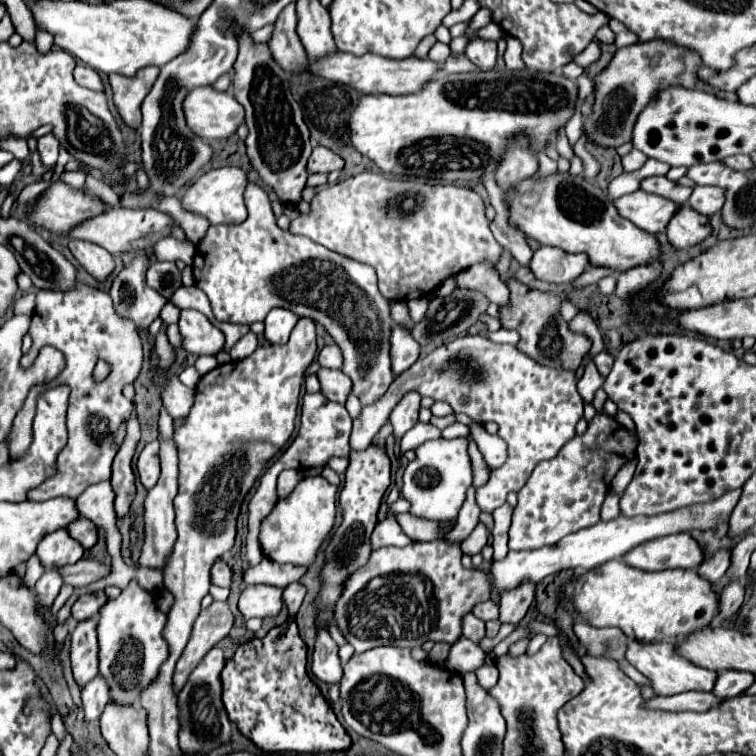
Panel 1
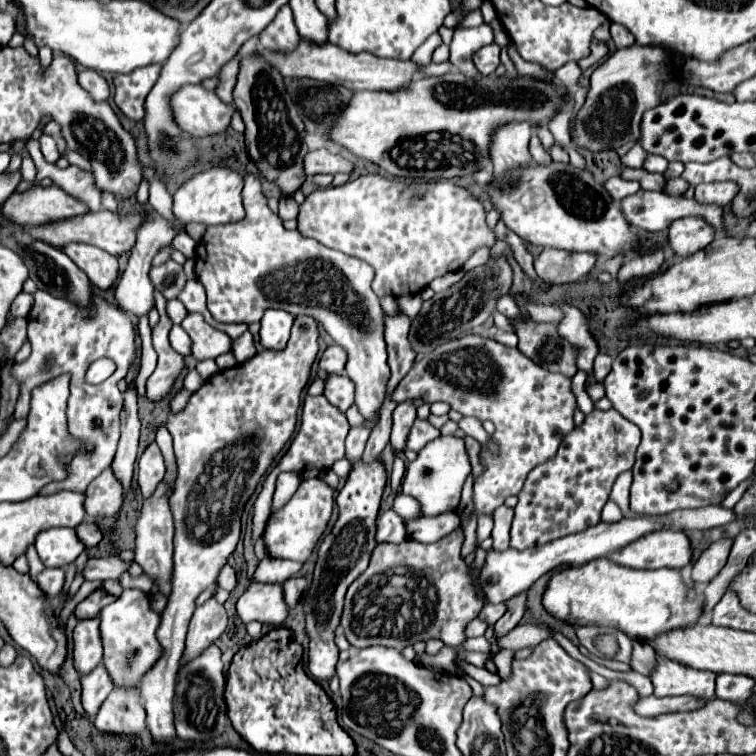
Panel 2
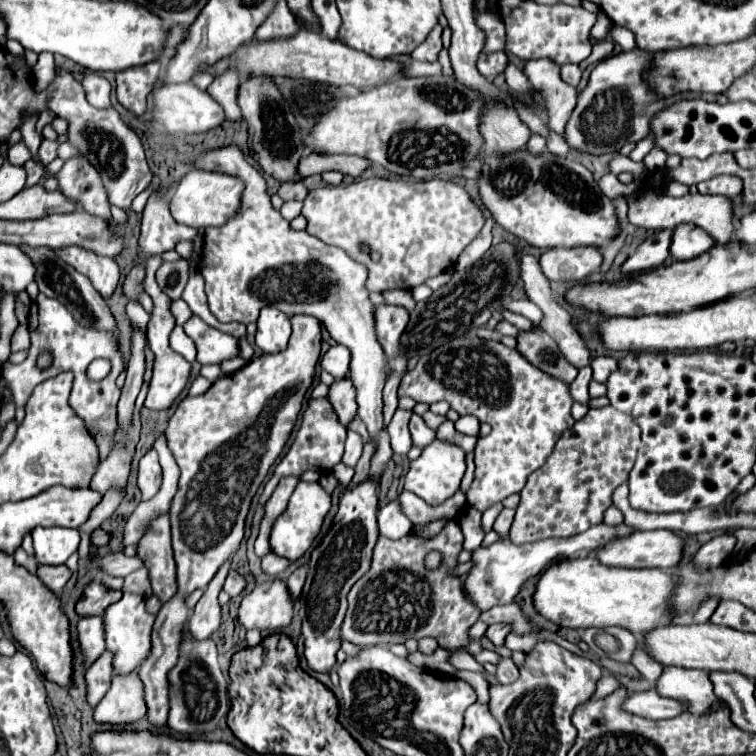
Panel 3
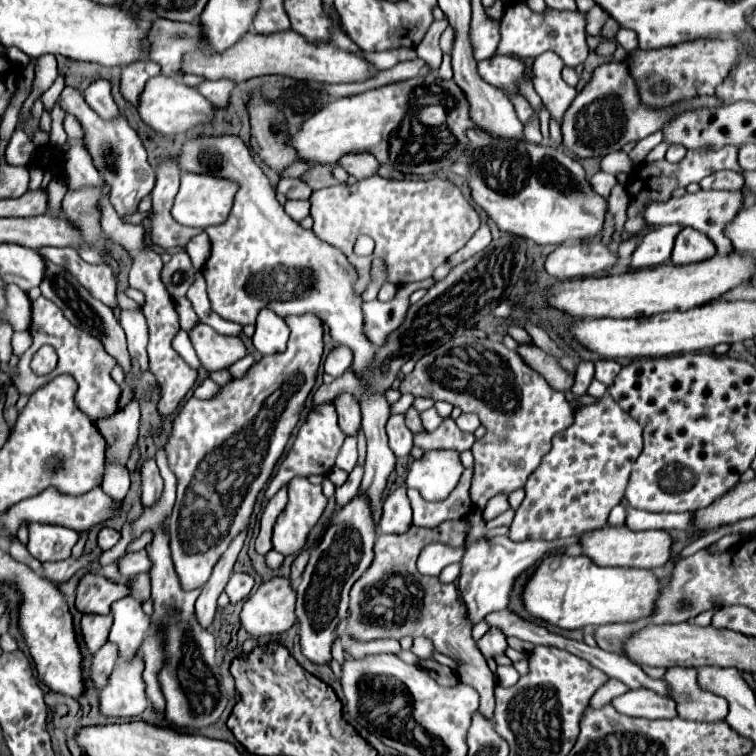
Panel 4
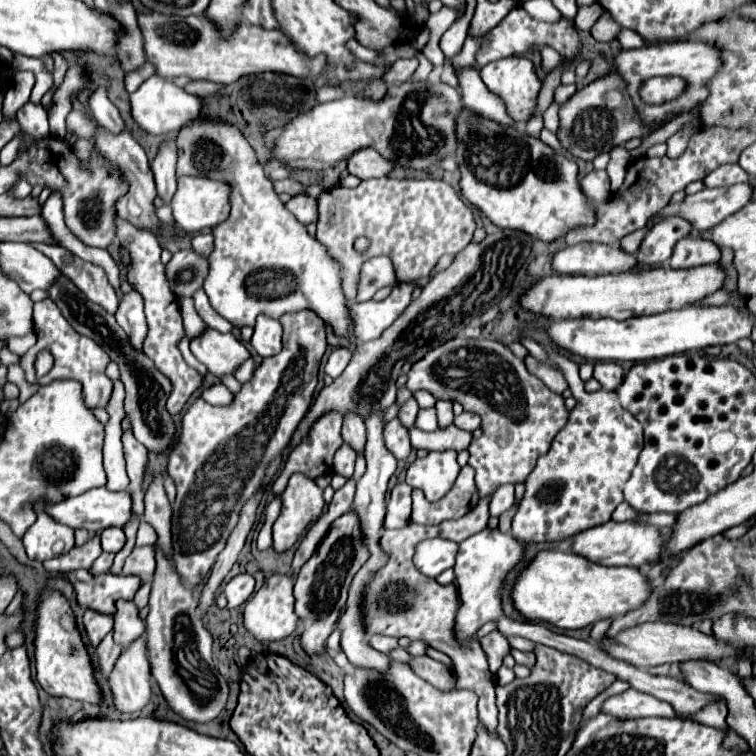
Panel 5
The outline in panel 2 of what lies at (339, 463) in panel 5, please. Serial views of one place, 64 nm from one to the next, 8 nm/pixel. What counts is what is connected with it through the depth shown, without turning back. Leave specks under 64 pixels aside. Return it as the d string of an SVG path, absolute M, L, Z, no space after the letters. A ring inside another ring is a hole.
M366 422L364 428L352 428L350 430L350 434L346 438L346 460L350 460L352 464L360 460L360 456L364 452L364 446L366 446L366 440L368 440L368 436L370 436L374 426L376 424Z

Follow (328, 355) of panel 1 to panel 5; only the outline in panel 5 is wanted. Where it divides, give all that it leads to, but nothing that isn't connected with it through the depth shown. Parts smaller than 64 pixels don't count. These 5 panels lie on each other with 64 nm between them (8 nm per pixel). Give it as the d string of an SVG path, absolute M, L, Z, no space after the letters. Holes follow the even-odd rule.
M346 346L336 348L336 350L330 354L328 362L326 362L326 374L332 376L332 378L340 376L340 372L344 372L344 368L348 366L350 358L352 358L352 350L350 350L350 348L346 348Z

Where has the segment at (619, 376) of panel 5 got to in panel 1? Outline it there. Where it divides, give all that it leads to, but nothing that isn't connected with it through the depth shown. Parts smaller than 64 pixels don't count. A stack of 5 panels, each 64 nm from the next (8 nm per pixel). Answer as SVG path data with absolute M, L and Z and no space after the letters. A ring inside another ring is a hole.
M600 352L598 356L596 356L596 366L598 366L598 372L600 372L600 376L604 378L604 376L608 376L608 372L610 372L610 368L612 368L612 356L608 354L608 352Z

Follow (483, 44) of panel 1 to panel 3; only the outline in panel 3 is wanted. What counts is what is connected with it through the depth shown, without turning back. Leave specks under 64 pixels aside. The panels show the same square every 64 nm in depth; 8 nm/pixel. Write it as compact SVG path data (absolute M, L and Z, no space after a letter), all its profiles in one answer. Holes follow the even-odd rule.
M494 52L494 54L480 54L478 58L478 70L484 78L494 80L498 74L502 74L508 66L508 56L504 52Z

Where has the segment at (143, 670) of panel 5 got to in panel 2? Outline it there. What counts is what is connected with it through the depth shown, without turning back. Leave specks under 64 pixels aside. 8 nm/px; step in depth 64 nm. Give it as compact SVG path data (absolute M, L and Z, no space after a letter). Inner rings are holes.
M114 686L102 708L94 716L94 726L100 732L138 734L146 726L146 710L142 708L138 688Z

